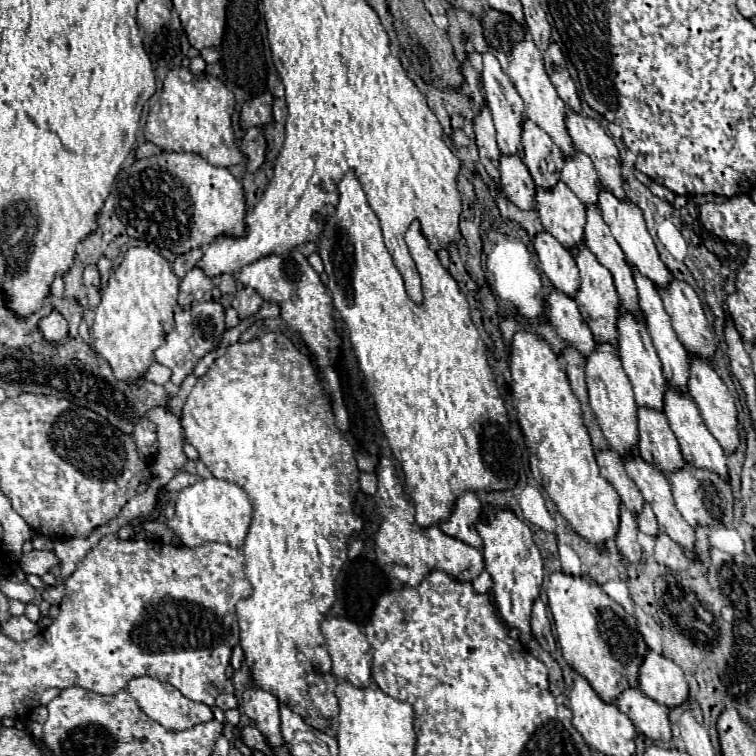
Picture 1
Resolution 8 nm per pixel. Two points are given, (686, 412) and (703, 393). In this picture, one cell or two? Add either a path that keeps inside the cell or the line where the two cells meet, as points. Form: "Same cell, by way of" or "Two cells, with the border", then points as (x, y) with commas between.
Two cells, with the border (688, 394), (698, 407), (706, 428), (718, 440), (718, 444), (723, 448), (723, 453), (727, 455)

